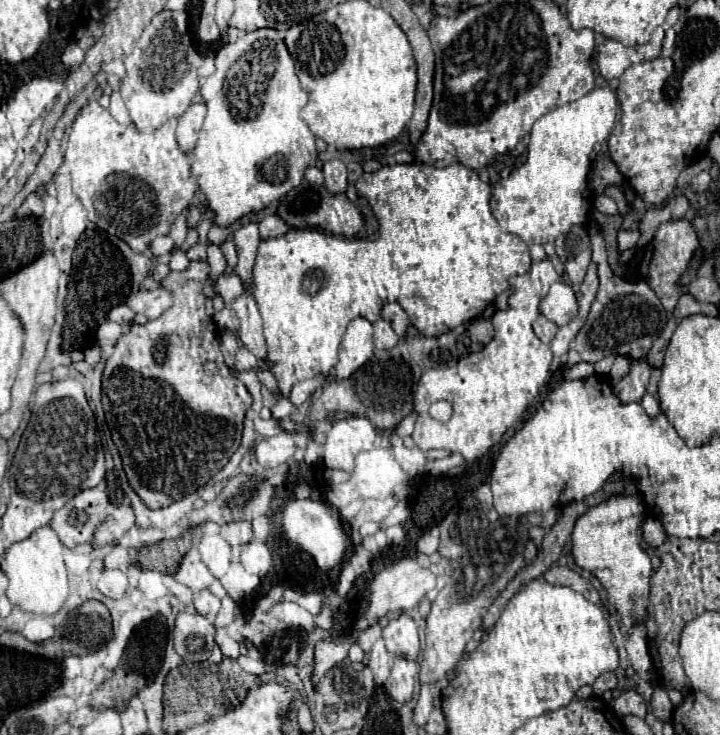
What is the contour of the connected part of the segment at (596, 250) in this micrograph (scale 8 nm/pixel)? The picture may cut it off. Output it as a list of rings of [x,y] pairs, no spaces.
[[[591,231],[591,247],[593,247],[593,263],[597,265],[599,273],[599,291],[591,305],[589,317],[577,337],[573,339],[569,347],[569,359],[567,367],[573,367],[577,363],[597,363],[599,359],[607,355],[629,355],[633,359],[641,359],[649,353],[653,341],[659,337],[667,323],[667,313],[657,299],[655,291],[645,283],[629,283],[613,275],[607,263],[607,251],[605,241],[599,231]]]

